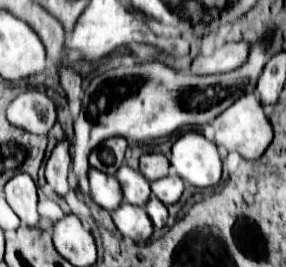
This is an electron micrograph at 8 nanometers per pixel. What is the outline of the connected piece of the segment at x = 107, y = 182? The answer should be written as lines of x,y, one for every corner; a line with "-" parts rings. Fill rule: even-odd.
95,168
89,170
89,196
97,206
101,206
107,212
113,212
123,200
117,178
107,176

